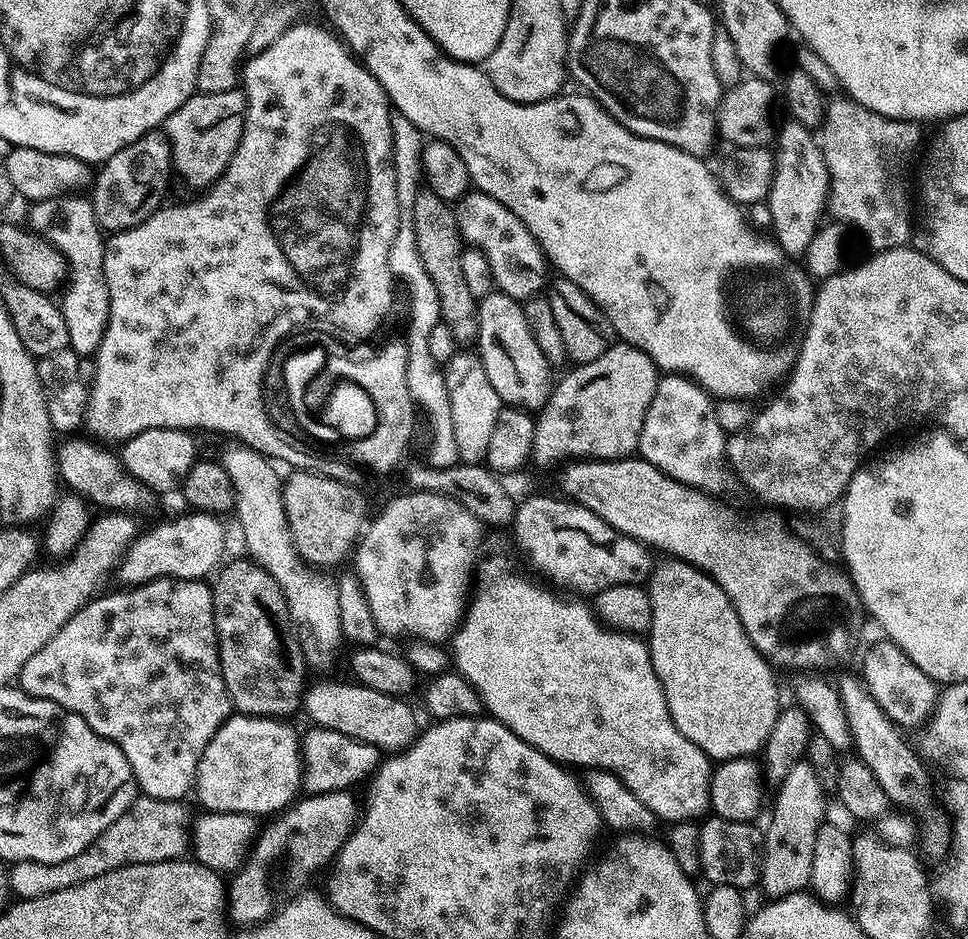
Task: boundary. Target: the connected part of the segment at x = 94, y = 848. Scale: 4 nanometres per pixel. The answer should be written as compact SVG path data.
M137 795L136 800L86 850L66 858L62 862L34 862L17 860L7 869L8 886L13 897L21 900L42 898L46 894L58 894L58 890L70 890L90 878L98 878L110 870L118 870L127 864L153 864L163 860L181 859L190 848L190 816L187 803L178 800L159 800L153 796Z

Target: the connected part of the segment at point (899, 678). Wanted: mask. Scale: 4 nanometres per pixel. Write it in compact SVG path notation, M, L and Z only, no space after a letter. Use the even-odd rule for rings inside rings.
M880 638L877 644L869 646L868 653L864 656L862 683L874 702L878 702L885 716L897 726L921 725L931 715L938 699L936 681L922 674L922 670L918 670L918 666L914 666L914 662L906 658L901 648L887 638Z

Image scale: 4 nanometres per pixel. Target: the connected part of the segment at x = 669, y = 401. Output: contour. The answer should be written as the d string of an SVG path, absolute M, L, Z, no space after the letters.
M668 374L657 383L656 393L650 402L650 410L646 410L646 422L642 422L639 451L647 459L653 461L657 468L676 480L687 482L691 488L719 493L720 471L726 468L726 431L716 417L713 397L704 389L692 383L687 377Z

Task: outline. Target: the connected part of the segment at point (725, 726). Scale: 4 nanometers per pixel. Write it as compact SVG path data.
M668 558L665 561L665 564L657 563L653 567L646 581L650 606L652 607L652 627L646 643L648 645L648 653L652 655L654 674L658 674L658 682L662 682L662 690L664 691L664 697L668 703L674 726L678 726L678 730L682 730L682 734L686 734L686 738L690 738L690 742L694 742L694 746L701 748L707 754L708 759L713 762L736 760L740 756L755 757L763 749L764 743L770 738L770 730L774 730L774 722L778 718L782 707L780 692L776 689L777 673L772 665L765 660L764 655L750 642L750 638L738 618L736 607L730 602L730 598L726 598L724 591L706 573L700 571L699 568L695 568L693 564L687 564L685 560L677 560L675 558Z

